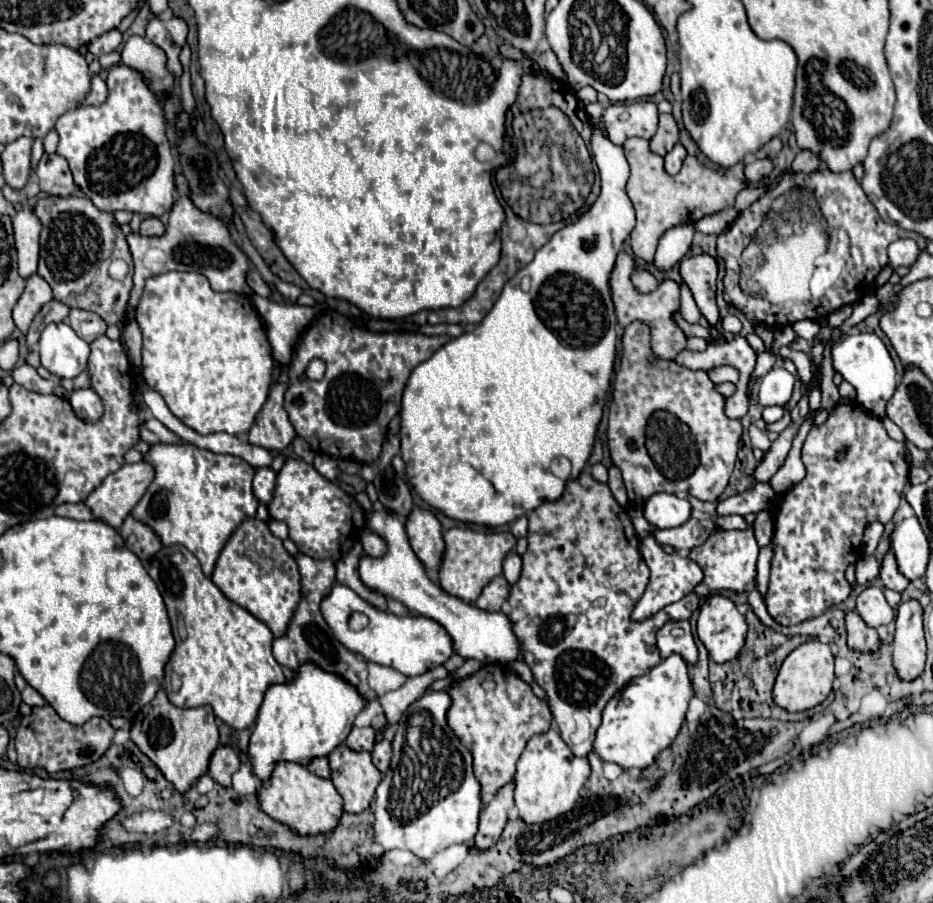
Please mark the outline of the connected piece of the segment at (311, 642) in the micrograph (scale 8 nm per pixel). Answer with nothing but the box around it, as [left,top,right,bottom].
[273,558,375,700]

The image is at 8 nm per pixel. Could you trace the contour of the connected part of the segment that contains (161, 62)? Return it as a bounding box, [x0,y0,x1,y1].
[121,36,175,98]

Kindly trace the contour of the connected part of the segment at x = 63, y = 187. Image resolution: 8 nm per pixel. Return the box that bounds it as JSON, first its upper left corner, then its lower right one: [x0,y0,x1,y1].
[39,154,77,196]

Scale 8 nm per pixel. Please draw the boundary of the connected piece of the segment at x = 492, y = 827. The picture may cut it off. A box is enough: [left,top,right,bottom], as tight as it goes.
[475,782,515,850]

